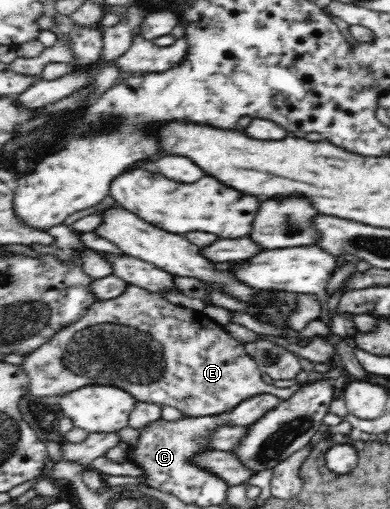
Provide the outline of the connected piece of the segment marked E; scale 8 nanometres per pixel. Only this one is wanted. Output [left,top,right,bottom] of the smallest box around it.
[22,284,301,417]

